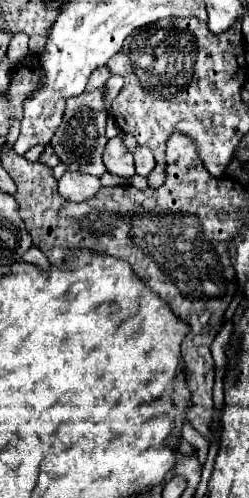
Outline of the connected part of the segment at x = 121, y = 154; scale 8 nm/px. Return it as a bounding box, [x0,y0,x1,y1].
[103,136,137,178]

